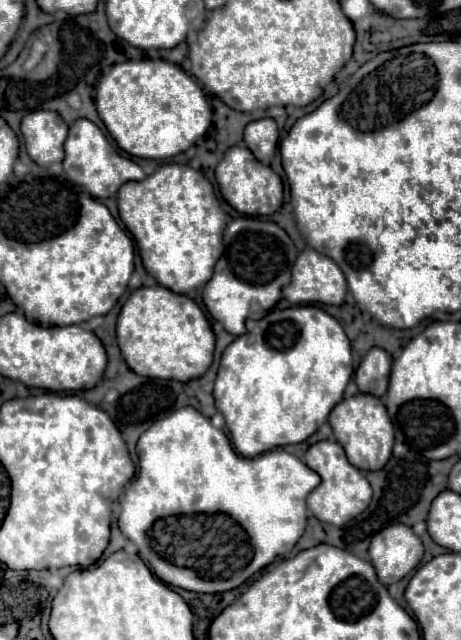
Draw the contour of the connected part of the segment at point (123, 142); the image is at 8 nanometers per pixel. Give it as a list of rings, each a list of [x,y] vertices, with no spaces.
[[[163,59],[127,60],[103,70],[96,108],[116,144],[143,159],[166,160],[188,150],[200,136],[209,136],[212,124],[212,109],[200,86],[178,64]]]

